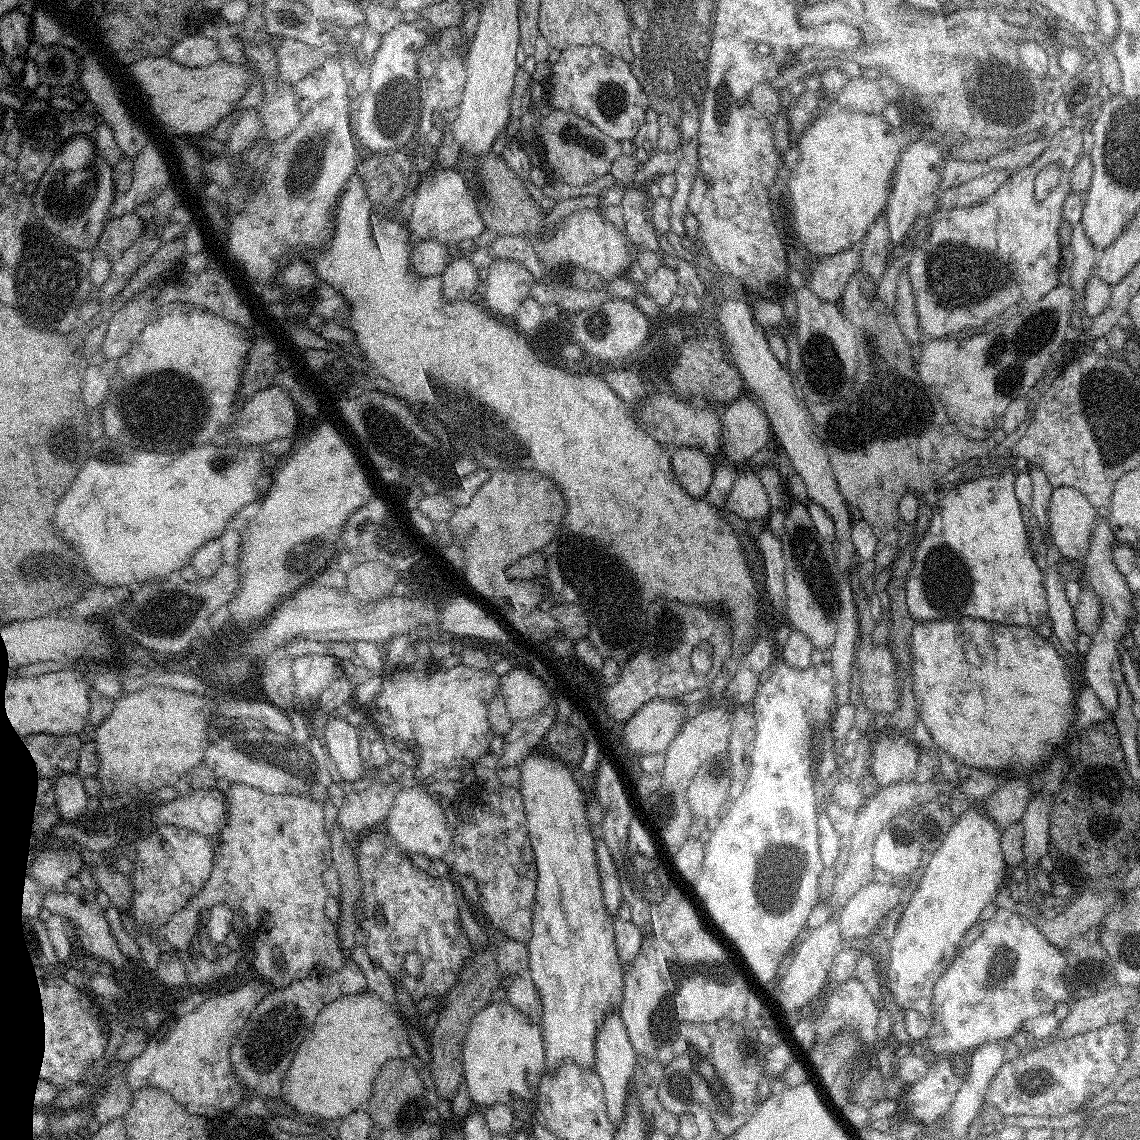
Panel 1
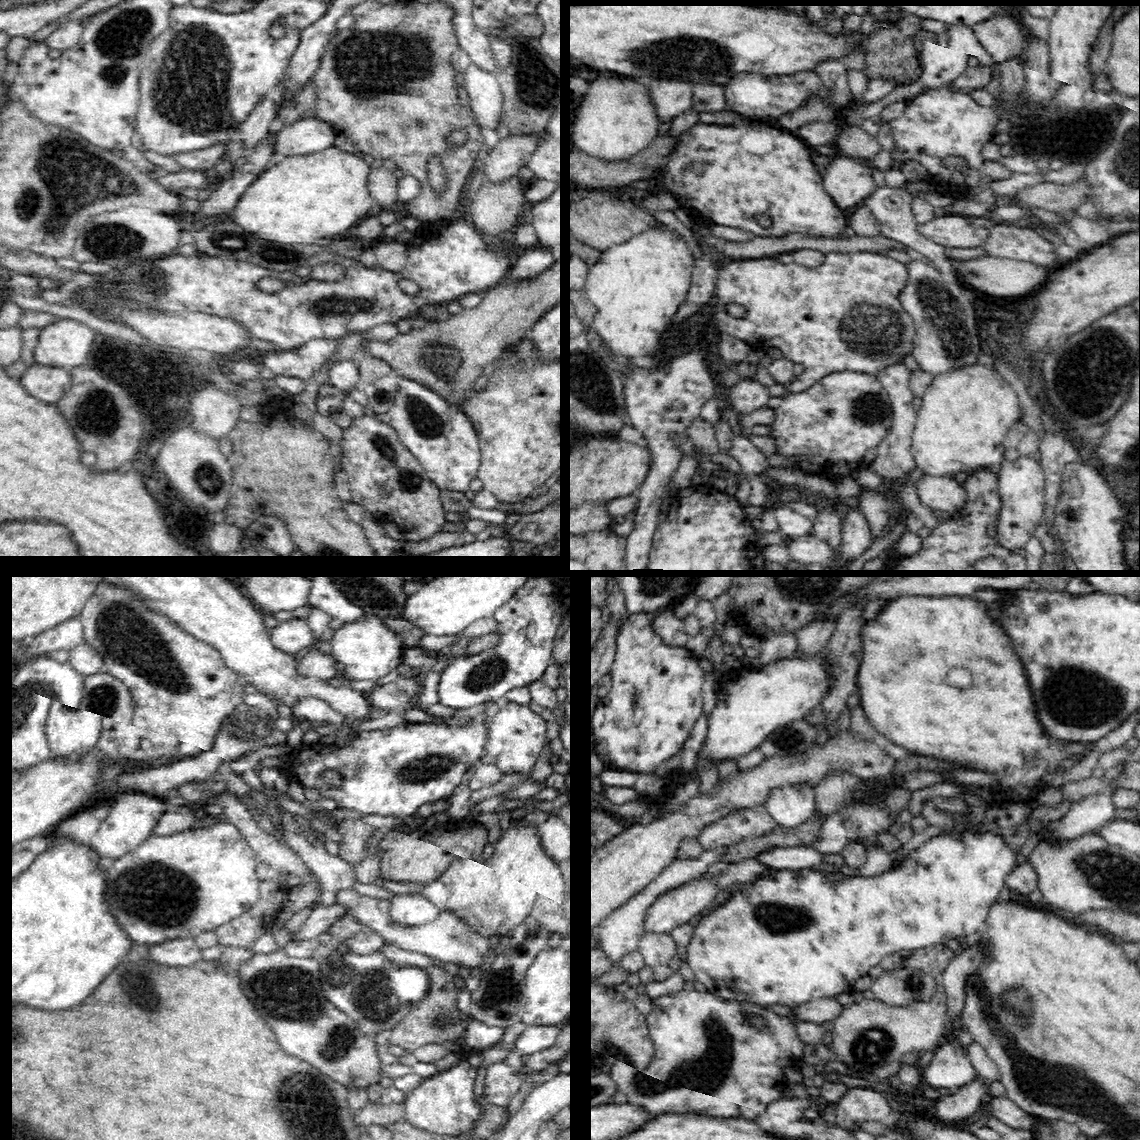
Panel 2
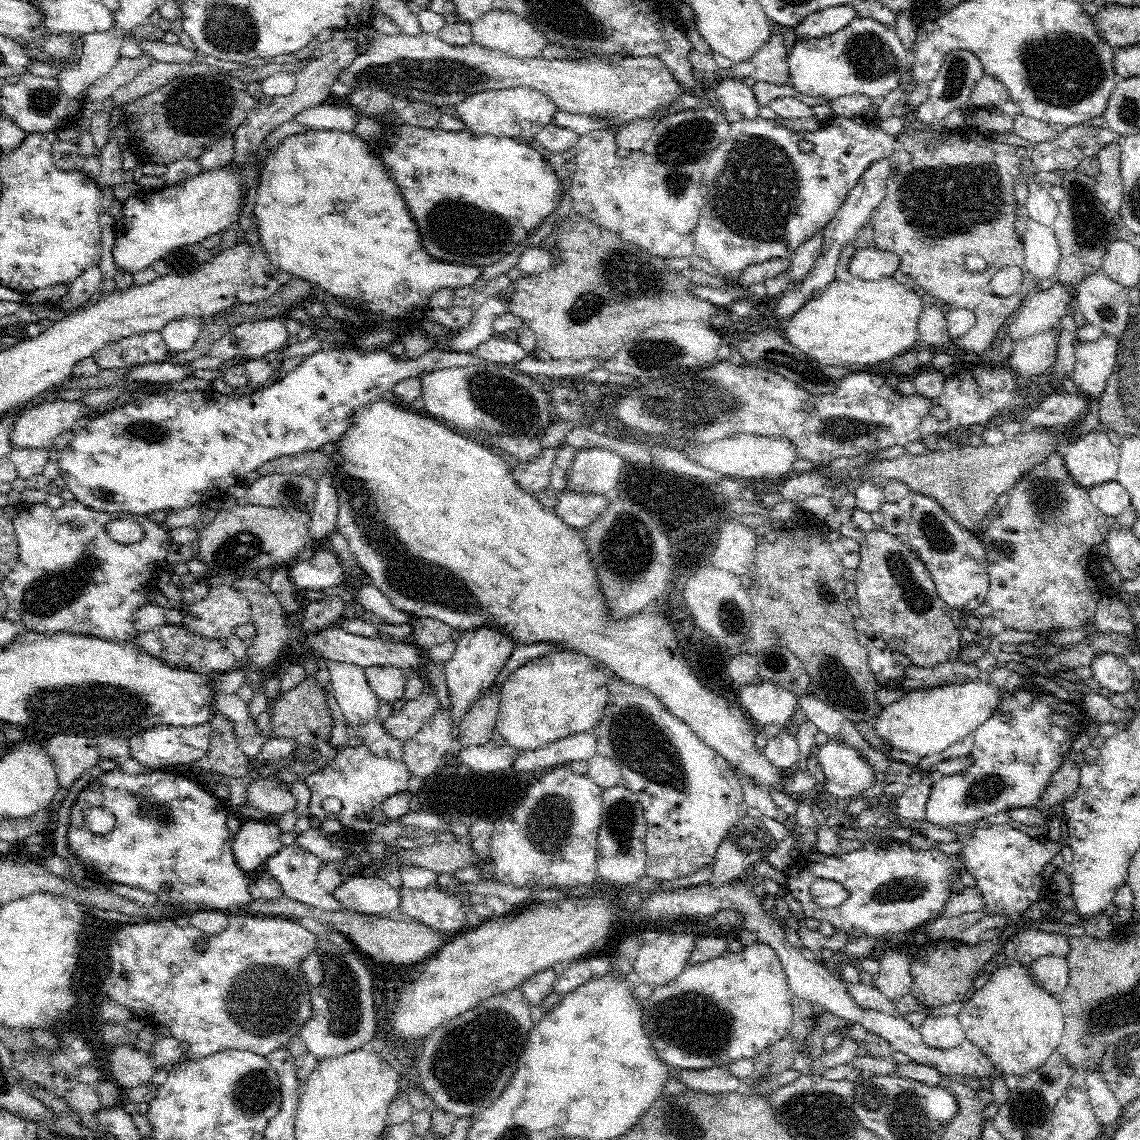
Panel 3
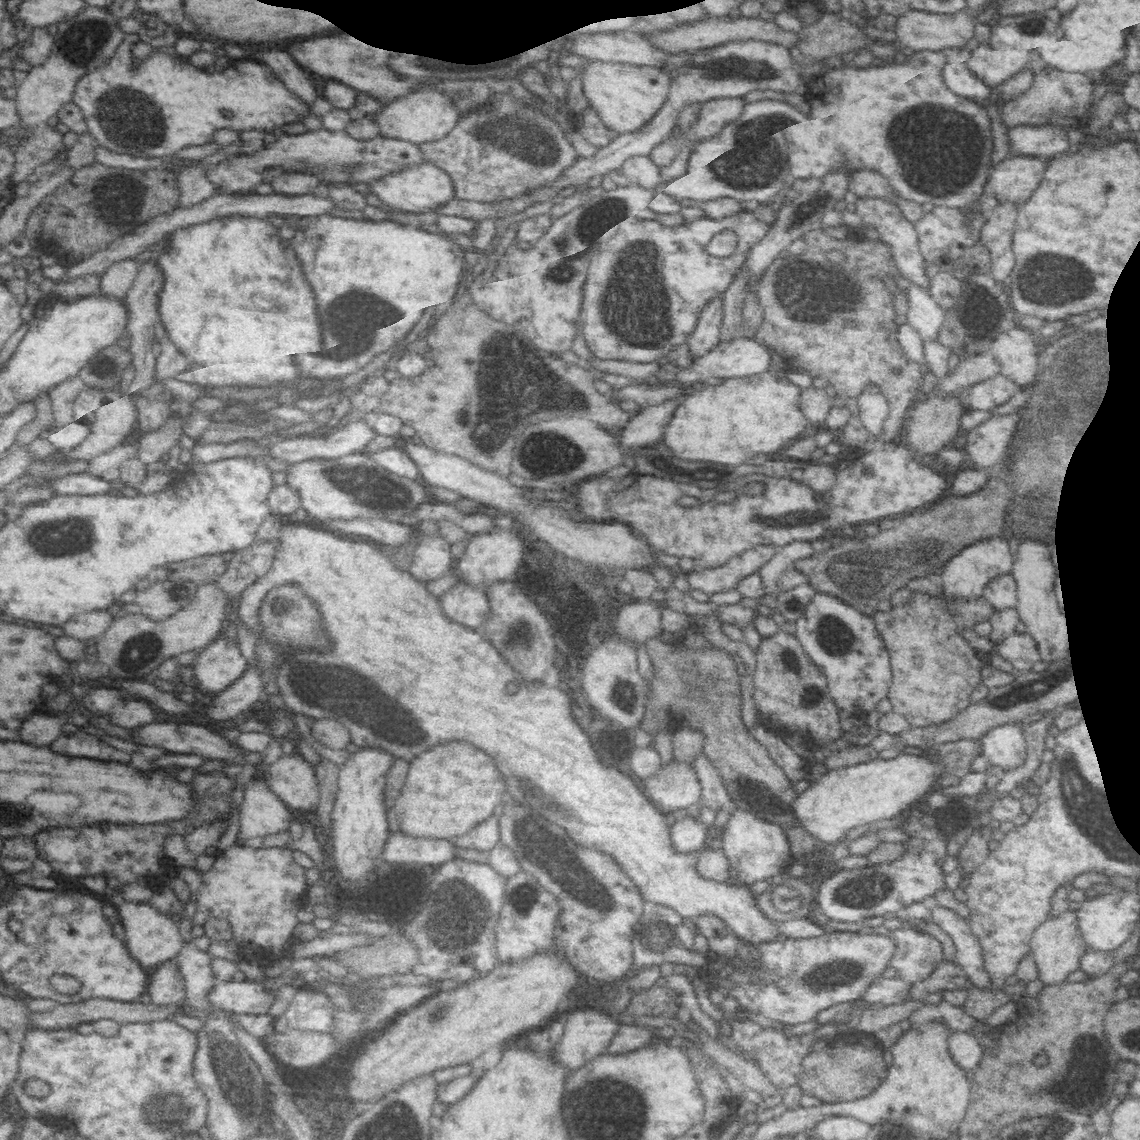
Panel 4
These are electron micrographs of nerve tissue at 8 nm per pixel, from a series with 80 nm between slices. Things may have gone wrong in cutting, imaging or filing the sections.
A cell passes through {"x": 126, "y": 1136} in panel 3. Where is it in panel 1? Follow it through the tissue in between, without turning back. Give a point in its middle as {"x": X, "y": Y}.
{"x": 94, "y": 934}

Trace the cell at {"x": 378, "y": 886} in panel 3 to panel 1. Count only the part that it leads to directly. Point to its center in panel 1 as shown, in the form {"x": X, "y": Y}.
{"x": 341, "y": 740}

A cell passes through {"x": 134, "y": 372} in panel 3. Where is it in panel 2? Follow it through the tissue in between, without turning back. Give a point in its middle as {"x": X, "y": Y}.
{"x": 805, "y": 858}

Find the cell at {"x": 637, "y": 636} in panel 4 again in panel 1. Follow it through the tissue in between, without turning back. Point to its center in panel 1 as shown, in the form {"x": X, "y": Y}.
{"x": 660, "y": 288}

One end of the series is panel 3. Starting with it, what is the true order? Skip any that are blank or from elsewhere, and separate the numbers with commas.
3, 2, 4, 1

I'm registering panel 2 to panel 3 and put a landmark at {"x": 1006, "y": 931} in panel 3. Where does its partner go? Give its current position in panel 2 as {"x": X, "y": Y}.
{"x": 510, "y": 807}

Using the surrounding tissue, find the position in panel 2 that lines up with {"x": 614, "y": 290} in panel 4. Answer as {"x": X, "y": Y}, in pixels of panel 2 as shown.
{"x": 168, "y": 83}

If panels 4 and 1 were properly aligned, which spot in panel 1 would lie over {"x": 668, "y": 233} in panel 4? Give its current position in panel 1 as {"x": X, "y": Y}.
{"x": 1051, "y": 232}

